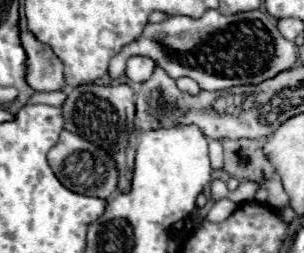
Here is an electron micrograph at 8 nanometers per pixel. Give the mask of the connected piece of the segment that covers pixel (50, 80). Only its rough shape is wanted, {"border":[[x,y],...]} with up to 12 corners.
{"border":[[29,30],[27,82],[37,92],[65,88],[63,62]]}

